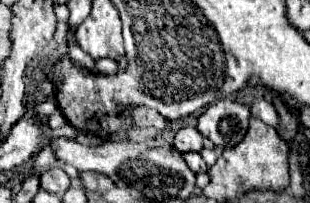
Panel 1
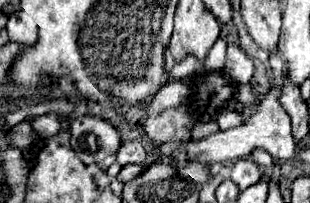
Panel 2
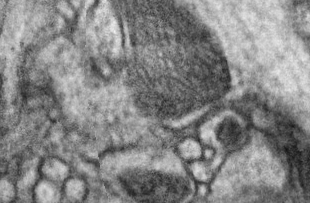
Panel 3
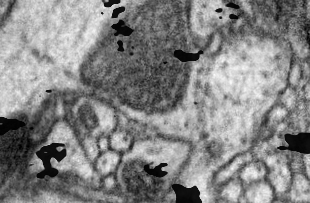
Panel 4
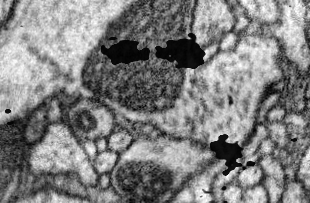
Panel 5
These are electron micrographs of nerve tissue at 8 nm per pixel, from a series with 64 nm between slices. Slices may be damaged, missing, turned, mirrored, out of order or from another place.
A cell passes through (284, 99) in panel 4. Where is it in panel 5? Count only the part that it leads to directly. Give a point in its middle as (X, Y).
(273, 99)

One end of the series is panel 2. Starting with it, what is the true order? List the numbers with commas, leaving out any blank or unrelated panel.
2, 1, 3, 5, 4

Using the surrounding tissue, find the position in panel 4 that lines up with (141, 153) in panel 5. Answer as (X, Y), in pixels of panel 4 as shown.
(143, 153)

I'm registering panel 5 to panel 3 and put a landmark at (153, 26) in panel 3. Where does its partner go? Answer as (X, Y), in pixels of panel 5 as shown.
(161, 16)

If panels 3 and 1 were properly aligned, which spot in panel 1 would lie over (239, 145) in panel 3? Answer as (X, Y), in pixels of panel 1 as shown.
(238, 136)

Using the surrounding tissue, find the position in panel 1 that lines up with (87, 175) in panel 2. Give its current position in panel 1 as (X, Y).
(232, 165)

